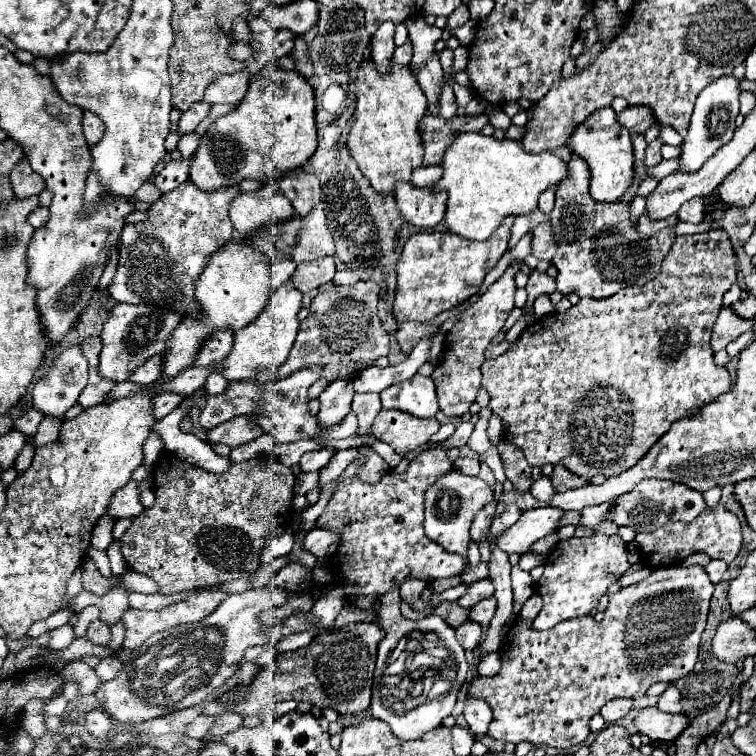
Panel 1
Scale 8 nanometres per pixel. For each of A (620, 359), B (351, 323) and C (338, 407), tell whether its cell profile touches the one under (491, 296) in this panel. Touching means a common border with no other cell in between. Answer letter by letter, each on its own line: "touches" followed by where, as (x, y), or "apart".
A: touches (481, 372)
B: apart
C: apart

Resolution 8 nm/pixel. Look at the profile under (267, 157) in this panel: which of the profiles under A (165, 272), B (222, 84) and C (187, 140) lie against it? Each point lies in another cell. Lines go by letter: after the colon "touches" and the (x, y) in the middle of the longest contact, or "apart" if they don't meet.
A: touches (209, 190)
B: touches (246, 90)
C: touches (198, 145)

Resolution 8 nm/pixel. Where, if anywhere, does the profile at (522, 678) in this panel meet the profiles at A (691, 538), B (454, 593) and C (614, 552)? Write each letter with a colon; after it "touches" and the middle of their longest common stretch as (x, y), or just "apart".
A: touches (667, 566)
B: apart
C: touches (556, 623)

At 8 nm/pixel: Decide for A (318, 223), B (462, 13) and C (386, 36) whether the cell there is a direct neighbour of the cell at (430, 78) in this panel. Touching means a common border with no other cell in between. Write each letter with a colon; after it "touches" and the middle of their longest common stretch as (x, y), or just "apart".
A: apart
B: apart
C: apart

